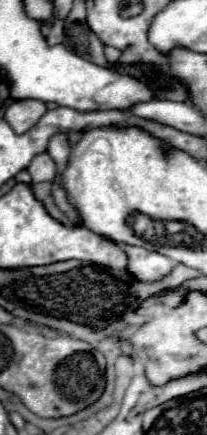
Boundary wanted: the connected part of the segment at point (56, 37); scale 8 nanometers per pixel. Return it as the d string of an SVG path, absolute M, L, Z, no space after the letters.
M57 18L53 24L51 24L51 32L47 36L47 42L49 44L61 44L63 42L63 26L65 26L65 20L63 18Z

